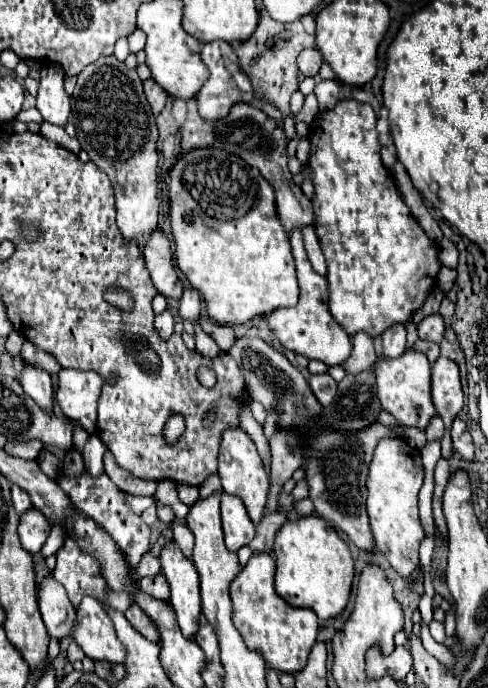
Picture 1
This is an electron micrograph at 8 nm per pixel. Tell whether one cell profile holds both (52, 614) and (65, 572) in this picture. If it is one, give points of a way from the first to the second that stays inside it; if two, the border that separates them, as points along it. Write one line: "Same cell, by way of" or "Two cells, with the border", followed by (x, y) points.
Two cells, with the border (52, 572), (52, 576), (65, 587), (71, 603), (76, 608)

